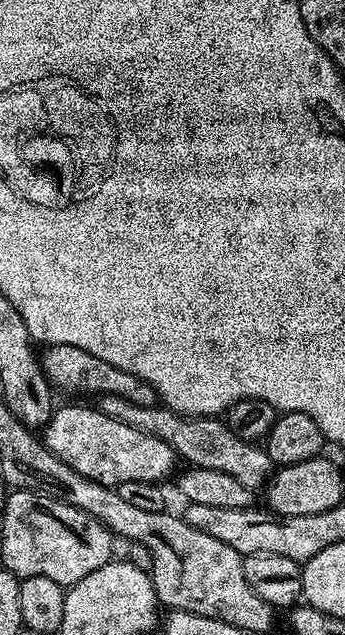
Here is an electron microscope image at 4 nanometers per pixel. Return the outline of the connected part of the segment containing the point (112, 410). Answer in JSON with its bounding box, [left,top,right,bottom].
[97,394,273,492]

